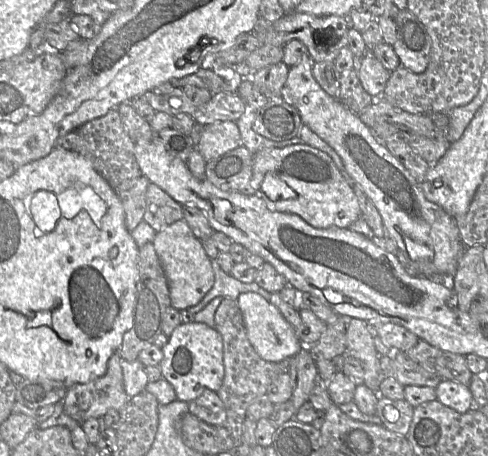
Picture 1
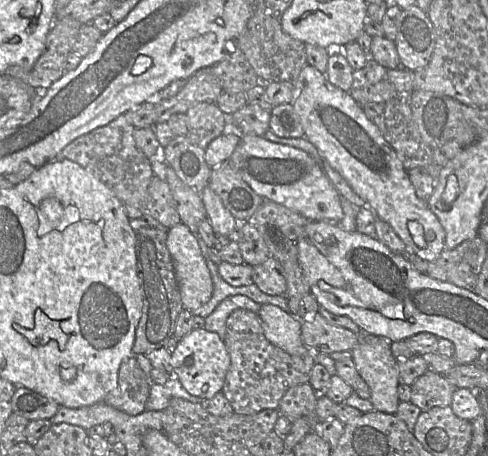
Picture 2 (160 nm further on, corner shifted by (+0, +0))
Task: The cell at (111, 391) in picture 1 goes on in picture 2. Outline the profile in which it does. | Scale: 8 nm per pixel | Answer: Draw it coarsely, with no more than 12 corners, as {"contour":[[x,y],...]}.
{"contour":[[134,355],[103,403],[129,415],[146,410],[153,381]]}

